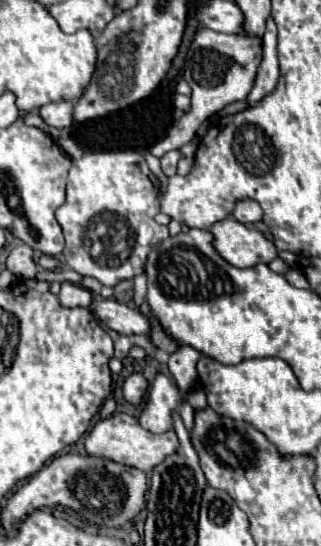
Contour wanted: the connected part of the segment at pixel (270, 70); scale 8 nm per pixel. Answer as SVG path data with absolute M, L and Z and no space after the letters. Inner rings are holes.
M270 17L266 23L266 33L264 33L264 55L262 55L262 63L258 69L258 79L254 83L254 89L248 95L248 105L254 107L260 99L264 99L266 95L270 95L276 89L278 83L278 55L276 55L276 25L274 19Z

